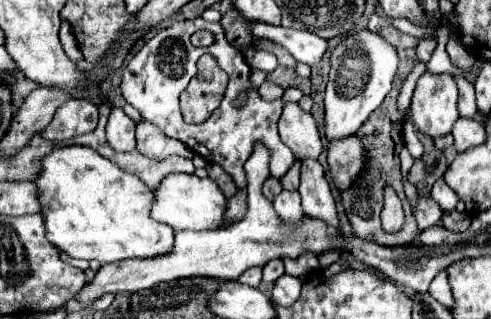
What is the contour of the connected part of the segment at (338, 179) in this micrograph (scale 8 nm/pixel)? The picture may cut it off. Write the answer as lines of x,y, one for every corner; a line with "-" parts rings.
357,134
347,136
347,140
333,140
329,144
329,170
339,192
345,192
357,182
361,176
361,168
365,168
365,148
361,148
361,140

